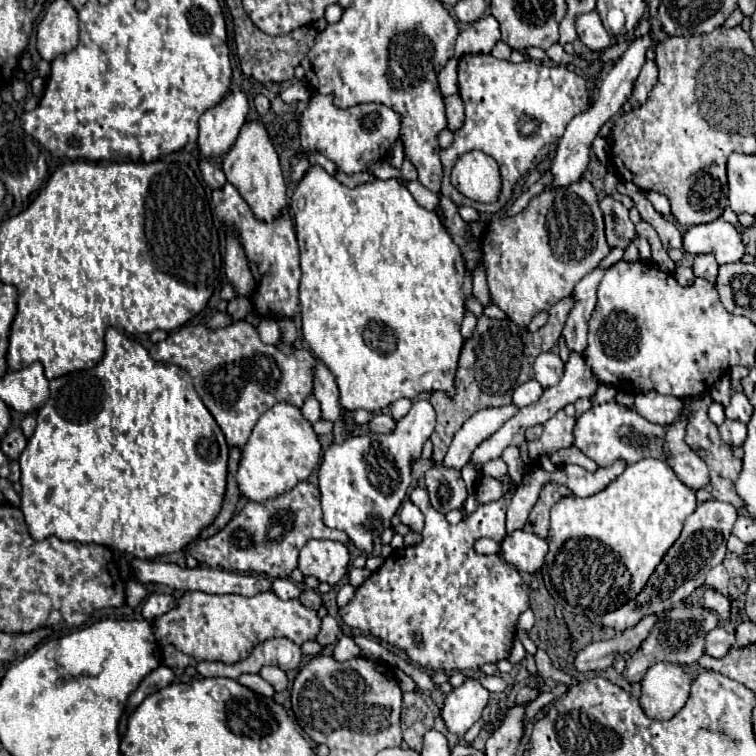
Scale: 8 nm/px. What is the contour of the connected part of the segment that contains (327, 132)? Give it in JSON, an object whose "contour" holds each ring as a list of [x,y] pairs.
{"contour":[[[314,94],[308,100],[306,110],[300,114],[300,148],[302,152],[318,152],[332,160],[338,170],[344,174],[354,174],[354,172],[366,172],[368,166],[382,156],[378,152],[390,152],[390,148],[396,144],[400,134],[400,116],[382,104],[358,104],[352,106],[352,110],[340,110],[332,104],[332,96],[322,96]]]}

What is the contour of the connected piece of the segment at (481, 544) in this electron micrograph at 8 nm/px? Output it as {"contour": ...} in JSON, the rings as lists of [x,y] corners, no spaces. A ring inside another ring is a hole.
{"contour":[[[478,540],[474,548],[478,554],[498,554],[500,552],[500,544],[494,540]]]}

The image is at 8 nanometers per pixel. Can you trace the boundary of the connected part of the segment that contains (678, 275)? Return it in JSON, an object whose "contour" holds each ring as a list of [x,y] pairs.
{"contour":[[[676,266],[676,270],[674,270],[674,278],[676,278],[680,284],[688,286],[688,284],[692,284],[692,282],[694,282],[694,272],[692,272],[692,268]]]}

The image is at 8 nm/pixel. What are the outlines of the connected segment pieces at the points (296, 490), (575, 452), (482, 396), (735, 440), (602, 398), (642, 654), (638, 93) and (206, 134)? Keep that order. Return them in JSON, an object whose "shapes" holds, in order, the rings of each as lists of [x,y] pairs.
{"shapes":[[[[300,482],[292,490],[268,498],[264,502],[248,502],[220,532],[206,540],[194,540],[186,546],[186,552],[192,554],[200,564],[236,570],[266,574],[270,578],[288,578],[298,564],[300,548],[312,538],[328,538],[348,544],[350,538],[340,532],[324,526],[320,510],[320,492],[310,482]]],[[[574,446],[564,448],[564,450],[556,452],[556,454],[552,454],[550,460],[552,460],[554,464],[560,464],[560,466],[562,466],[562,464],[578,464],[578,466],[586,468],[588,472],[596,472],[596,470],[598,470],[596,462],[592,462],[590,458],[586,458],[586,456],[584,456],[578,448],[574,448]]],[[[572,296],[560,300],[554,306],[554,314],[550,314],[548,322],[538,332],[528,332],[528,328],[522,328],[514,324],[512,320],[494,320],[488,316],[480,316],[478,324],[474,328],[472,338],[468,338],[462,346],[460,362],[458,362],[458,374],[456,374],[456,396],[448,398],[444,392],[434,392],[430,396],[430,404],[436,408],[436,430],[432,432],[430,440],[434,444],[432,462],[440,464],[448,452],[448,446],[454,438],[454,434],[462,428],[462,424],[474,416],[478,410],[484,408],[498,408],[512,402],[512,392],[518,384],[528,382],[534,376],[532,364],[538,354],[548,352],[556,346],[564,320],[568,312],[572,310],[574,300]]],[[[726,420],[718,430],[720,430],[722,440],[724,440],[728,446],[732,446],[732,448],[742,446],[744,440],[746,440],[746,434],[748,434],[746,424],[740,424],[740,422],[734,422],[734,420]]],[[[600,386],[596,396],[592,398],[592,404],[600,404],[600,402],[610,402],[614,400],[614,394],[616,394],[616,388],[610,388],[610,386]]],[[[686,604],[676,606],[662,620],[656,622],[656,626],[650,632],[650,636],[642,642],[642,646],[636,652],[632,652],[630,660],[626,662],[626,670],[624,670],[622,676],[630,684],[640,682],[644,672],[652,664],[656,664],[658,660],[660,662],[674,662],[674,664],[696,664],[696,660],[704,654],[704,634],[708,630],[716,628],[716,626],[718,626],[716,614],[710,612],[710,610],[700,608],[698,604],[694,604],[694,606],[686,606]]],[[[648,60],[648,62],[642,66],[642,72],[640,72],[640,76],[638,76],[636,84],[634,84],[632,96],[630,96],[630,104],[632,104],[634,108],[638,108],[640,104],[646,102],[648,92],[654,88],[656,80],[658,80],[658,66],[656,66],[652,60]]],[[[242,88],[228,92],[220,104],[206,110],[198,122],[198,146],[202,154],[224,156],[236,142],[236,136],[246,122],[248,110],[248,96]]]]}

